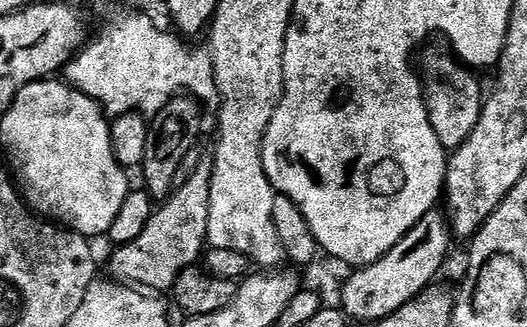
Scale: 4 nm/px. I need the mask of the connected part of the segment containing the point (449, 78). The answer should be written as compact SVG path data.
M428 48L418 63L418 72L422 77L422 95L428 105L430 126L434 126L441 148L455 150L474 134L474 126L478 126L480 111L484 108L485 97L480 96L480 84L472 73L475 71L469 65L461 64L451 51Z

